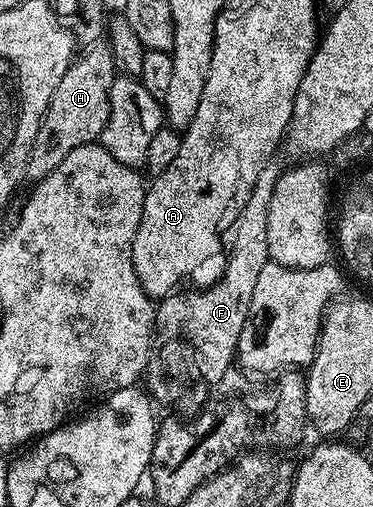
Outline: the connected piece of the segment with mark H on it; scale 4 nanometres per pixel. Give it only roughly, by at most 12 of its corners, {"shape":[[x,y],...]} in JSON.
{"shape":[[109,42],[71,62],[40,121],[25,178],[37,181],[108,125]]}

